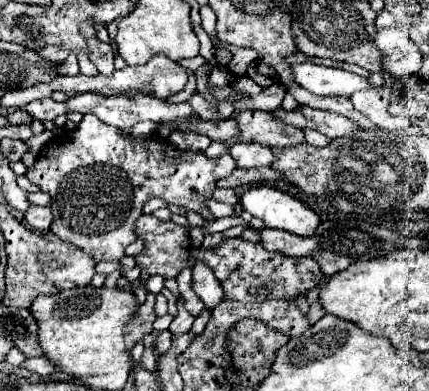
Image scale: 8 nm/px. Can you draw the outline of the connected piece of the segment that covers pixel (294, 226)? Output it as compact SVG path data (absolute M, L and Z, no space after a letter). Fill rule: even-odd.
M271 186L247 190L241 196L241 206L251 216L261 218L267 228L285 230L297 236L311 236L321 222L319 216L303 202Z

